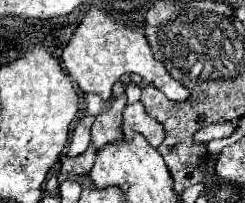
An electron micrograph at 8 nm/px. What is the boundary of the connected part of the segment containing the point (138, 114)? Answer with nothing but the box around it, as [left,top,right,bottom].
[123,102,165,148]

